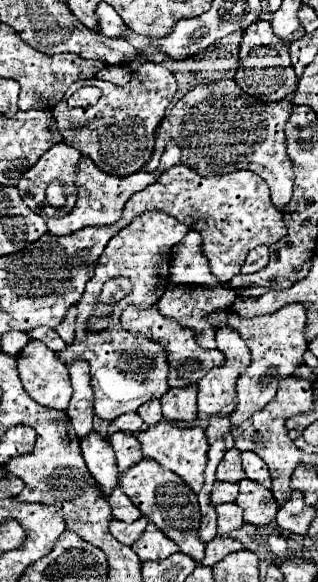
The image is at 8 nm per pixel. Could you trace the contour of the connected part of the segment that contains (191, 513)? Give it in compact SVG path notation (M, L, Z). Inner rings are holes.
M144 458L120 476L120 488L136 504L142 516L154 522L168 538L172 538L172 542L180 546L180 552L192 556L196 562L204 558L204 542L200 542L198 536L200 528L198 496L188 488L188 484L182 478L178 478L174 472L162 470L158 462Z

